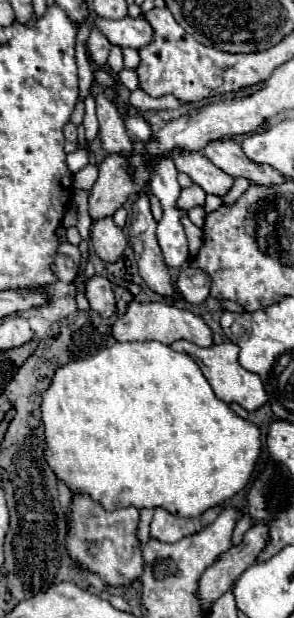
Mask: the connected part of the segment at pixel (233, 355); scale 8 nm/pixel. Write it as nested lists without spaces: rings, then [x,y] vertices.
[[[177,340],[171,344],[171,348],[175,352],[185,352],[189,356],[193,356],[193,360],[197,360],[197,366],[201,368],[203,376],[207,378],[207,382],[211,384],[215,396],[227,404],[239,404],[243,406],[247,412],[253,412],[257,410],[259,406],[263,406],[267,402],[267,394],[263,390],[263,384],[259,380],[257,374],[253,372],[247,372],[239,362],[237,362],[237,352],[239,348],[231,342],[225,342],[221,346],[209,346],[209,348],[199,348],[197,344],[193,342],[187,342],[187,340]]]

